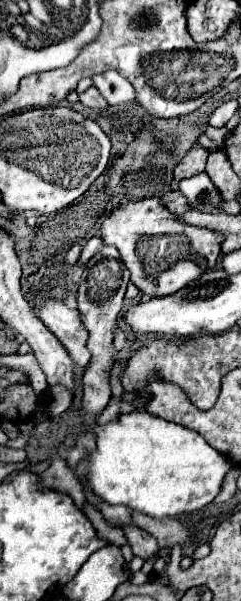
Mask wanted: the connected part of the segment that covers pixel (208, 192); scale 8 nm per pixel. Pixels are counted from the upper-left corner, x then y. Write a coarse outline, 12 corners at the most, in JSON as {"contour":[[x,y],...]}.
{"contour":[[205,173],[183,179],[179,191],[197,211],[217,211],[219,191]]}

